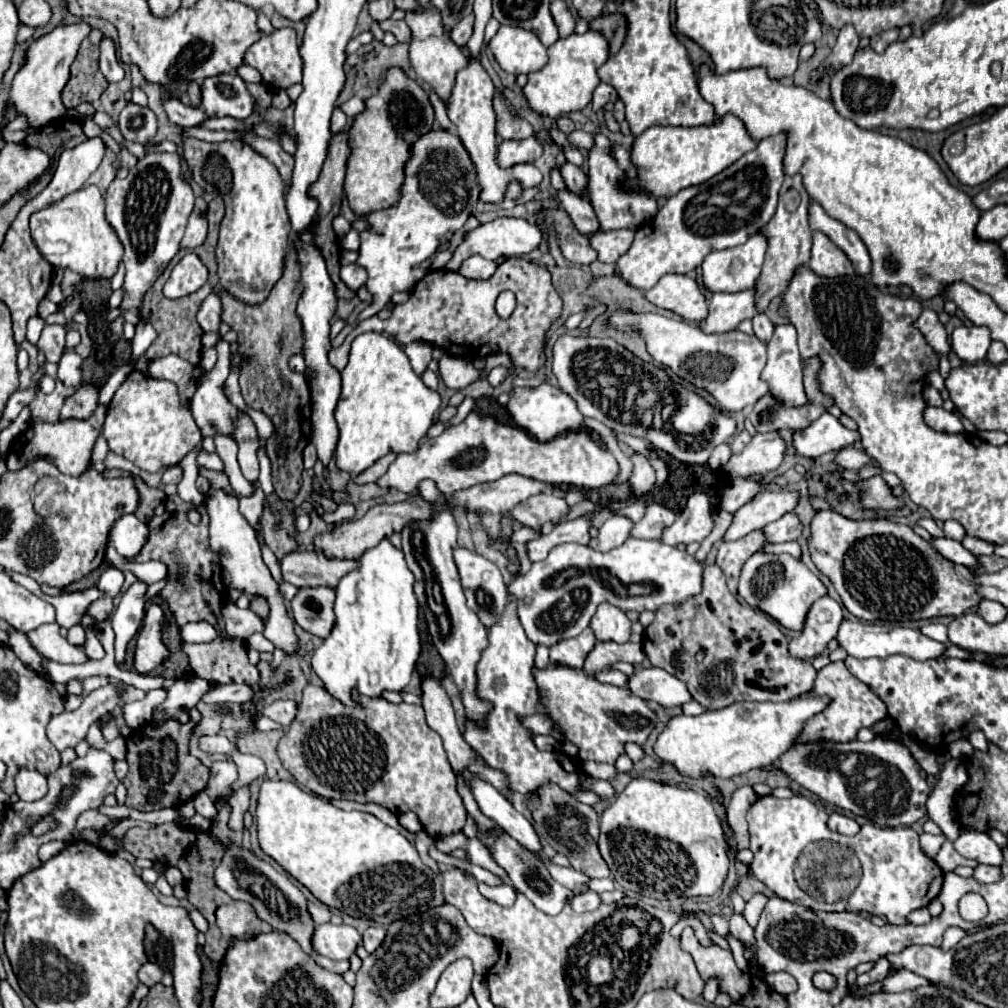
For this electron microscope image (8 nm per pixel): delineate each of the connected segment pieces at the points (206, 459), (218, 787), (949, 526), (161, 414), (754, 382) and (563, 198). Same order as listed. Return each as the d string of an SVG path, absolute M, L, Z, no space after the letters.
M205 449L197 451L197 463L205 469L213 469L213 471L223 471L223 461L217 453L207 453Z
M215 761L209 771L209 785L205 791L211 799L217 799L225 795L229 785L237 779L237 765L233 761Z
M945 521L943 531L945 531L945 535L947 535L949 539L955 539L955 541L961 541L961 539L965 537L965 529L963 529L961 523L957 523L957 521Z
M133 371L117 389L107 409L103 437L113 453L123 455L145 471L159 471L179 463L203 439L192 414L186 407L179 406L175 383L159 381L139 371Z
M617 311L609 323L621 331L639 329L645 337L647 351L655 361L669 367L695 387L707 389L723 411L741 411L769 393L769 385L759 377L767 363L767 345L755 335L747 335L739 329L727 331L725 335L709 335L693 323L669 319L657 313L635 315L629 311Z
M567 189L557 191L557 199L559 199L559 205L565 207L569 219L573 221L573 225L575 225L575 229L579 233L589 235L589 233L599 231L595 211L593 211L593 207L591 207L591 203L587 199L581 199L581 197L577 197L575 193L571 193Z

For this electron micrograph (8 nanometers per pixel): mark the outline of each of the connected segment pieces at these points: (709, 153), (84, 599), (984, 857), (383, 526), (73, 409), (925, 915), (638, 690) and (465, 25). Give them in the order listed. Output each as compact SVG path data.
M735 115L717 117L711 125L699 127L649 127L637 137L631 149L631 161L639 177L627 179L625 185L627 189L643 189L653 197L671 197L685 187L715 177L753 147L757 147L757 141Z
M93 587L93 589L87 589L83 593L69 593L69 595L59 595L59 597L47 597L47 601L55 607L59 623L79 623L83 613L85 613L85 609L89 607L89 603L99 599L101 595L103 593L99 593Z
M981 831L961 833L959 839L955 841L955 849L965 859L973 859L977 863L985 863L985 865L1001 865L1003 863L1001 847L987 833L981 833Z
M409 497L407 501L395 505L377 505L369 509L365 517L353 523L343 523L329 533L317 535L313 539L313 551L325 555L327 559L359 559L367 549L375 547L383 537L391 537L393 531L401 531L407 523L415 519L431 519L431 517L433 517L433 505L425 503L421 497Z
M81 385L75 395L71 395L63 409L61 409L61 421L65 419L89 419L93 411L97 409L97 395L99 389L95 385Z
M921 907L921 909L917 909L917 911L911 911L911 913L907 915L907 921L913 923L913 925L925 925L925 923L931 921L931 915L929 915L927 907Z
M657 667L635 671L629 679L629 691L663 707L681 707L693 699L685 681Z
M467 15L465 19L461 19L461 23L457 23L451 31L451 39L457 43L457 45L465 45L471 35L473 35L473 21L475 17L473 15Z

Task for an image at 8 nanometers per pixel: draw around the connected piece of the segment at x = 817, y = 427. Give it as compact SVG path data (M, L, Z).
M823 413L815 423L807 429L799 429L793 433L793 445L801 457L821 457L829 451L841 451L843 447L859 441L857 431L849 431L841 425L837 417L831 413Z

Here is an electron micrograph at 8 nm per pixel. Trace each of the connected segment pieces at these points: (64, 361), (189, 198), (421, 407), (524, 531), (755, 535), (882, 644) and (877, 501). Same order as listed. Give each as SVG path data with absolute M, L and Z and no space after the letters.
M67 351L59 361L59 379L67 387L81 385L81 363L83 359L75 351Z
M165 151L145 155L135 167L129 169L125 179L113 179L105 193L105 205L107 221L125 249L125 283L121 287L125 295L121 301L121 311L139 309L149 287L181 249L179 243L195 205L193 189L185 181L185 173L181 169L181 155Z
M363 333L355 337L349 353L349 363L341 371L343 377L343 391L335 411L335 419L339 425L339 445L335 451L335 463L341 471L351 475L359 475L369 469L377 459L389 453L415 453L419 449L421 437L433 425L435 413L439 411L441 397L437 391L429 389L421 377L411 369L411 363L405 351L389 337L381 333Z
M522 526L520 529L514 531L511 541L512 543L526 543L530 540L538 538L539 536L540 534L532 528Z
M761 529L751 531L749 535L737 539L737 541L723 541L717 553L717 565L721 567L721 571L727 577L727 585L729 591L733 595L737 595L737 581L739 581L739 573L743 563L759 549L763 549L769 541L765 539L765 533Z
M843 619L841 627L839 627L839 645L851 655L851 657L859 657L859 659L867 659L867 657L887 657L887 655L907 655L911 659L917 661L927 661L927 659L937 659L945 653L947 645L939 643L935 639L925 637L919 629L911 629L911 627L887 627L887 625L877 625L877 623L865 623L865 621L849 621Z
M871 477L867 481L861 481L859 487L865 491L863 497L863 507L867 509L899 509L903 503L891 495L889 485L881 477Z

